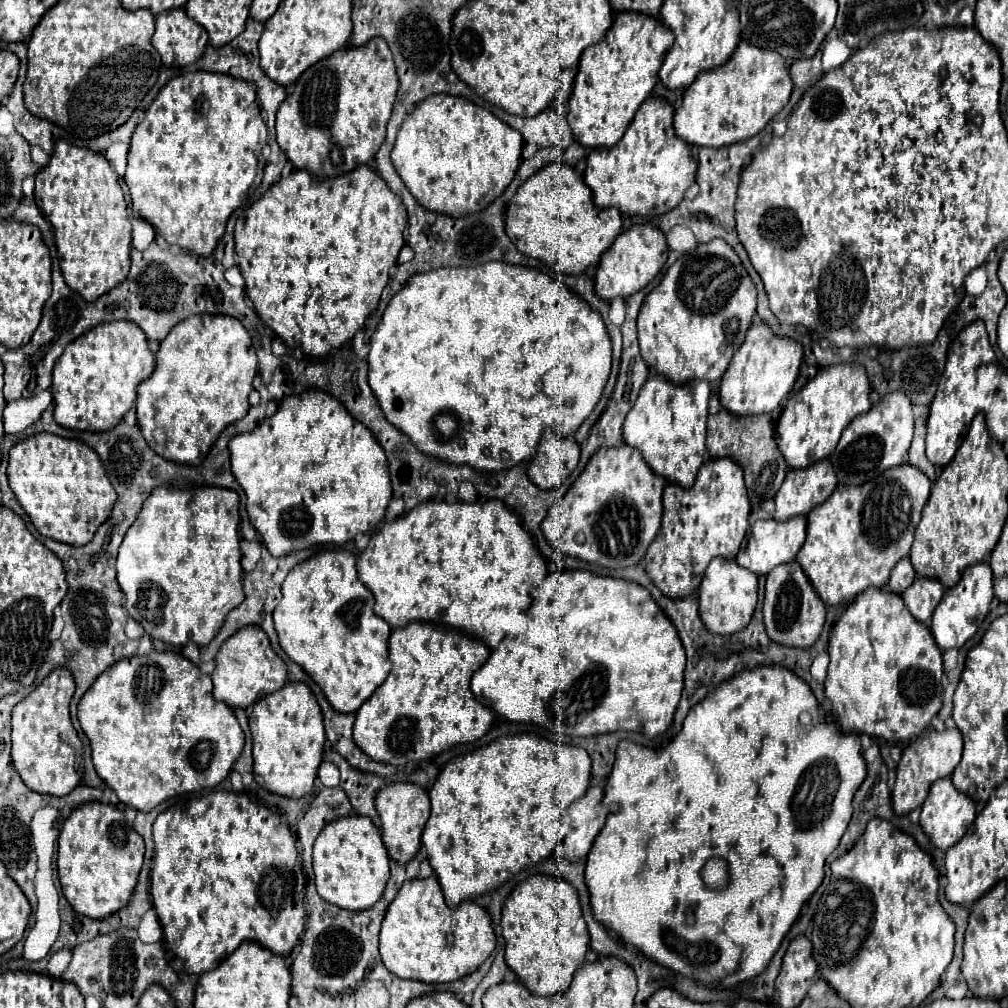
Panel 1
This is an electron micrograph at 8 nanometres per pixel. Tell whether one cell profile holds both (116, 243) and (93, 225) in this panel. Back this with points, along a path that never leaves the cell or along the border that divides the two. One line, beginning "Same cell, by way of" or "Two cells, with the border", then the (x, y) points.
Same cell, by way of (106, 230)

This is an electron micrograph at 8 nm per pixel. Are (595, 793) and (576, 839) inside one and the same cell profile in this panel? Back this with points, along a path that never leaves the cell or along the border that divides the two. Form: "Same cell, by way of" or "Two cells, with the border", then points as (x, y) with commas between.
Same cell, by way of (585, 817)

